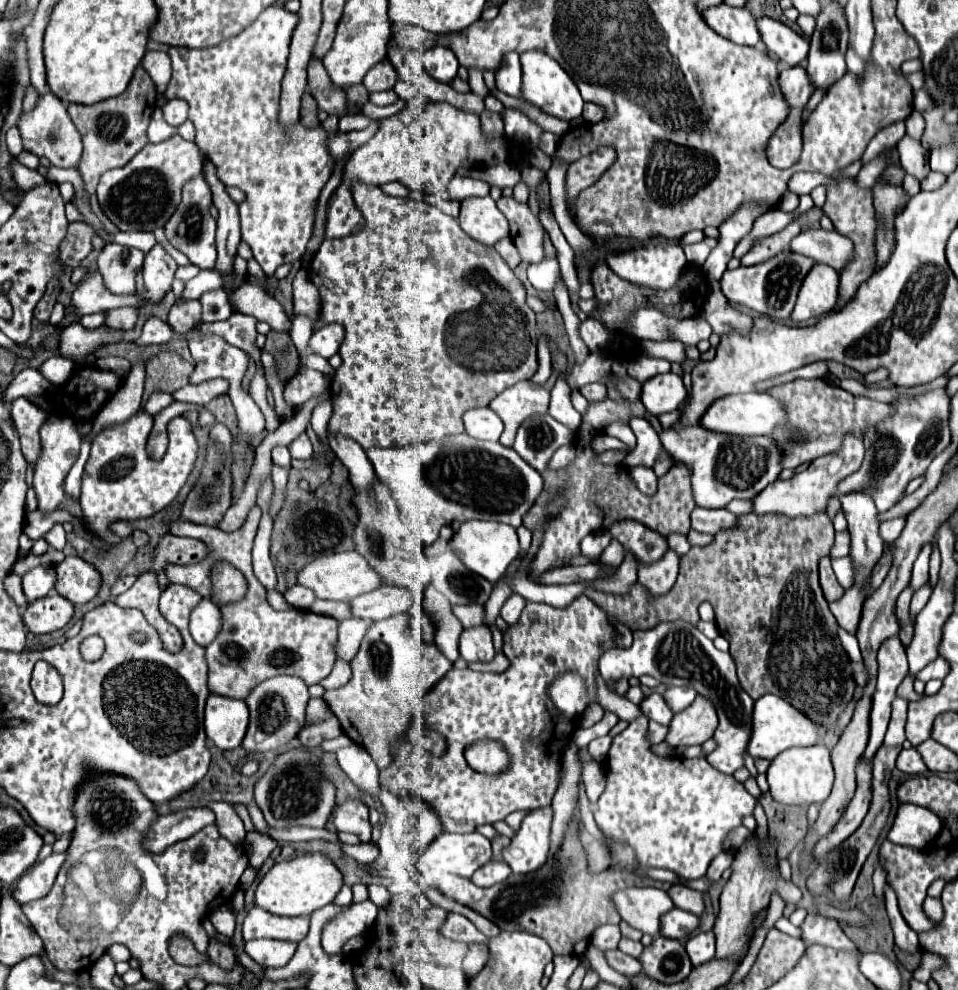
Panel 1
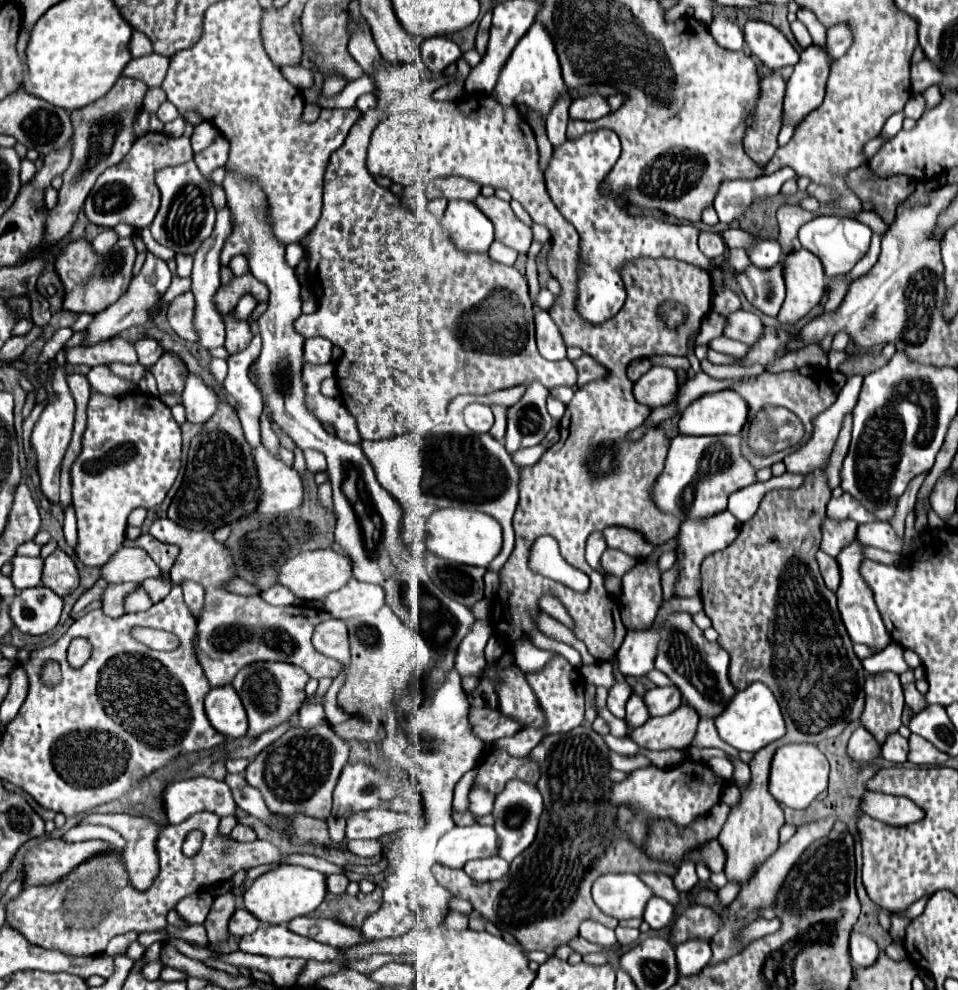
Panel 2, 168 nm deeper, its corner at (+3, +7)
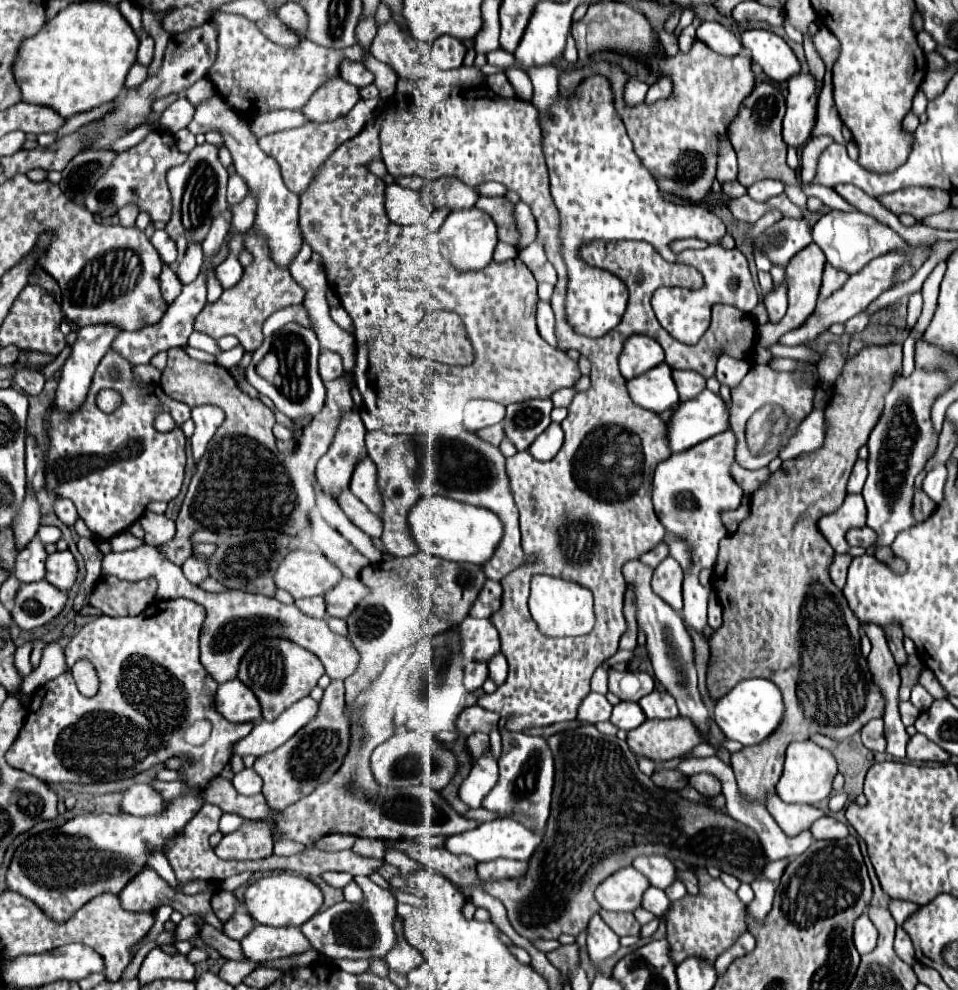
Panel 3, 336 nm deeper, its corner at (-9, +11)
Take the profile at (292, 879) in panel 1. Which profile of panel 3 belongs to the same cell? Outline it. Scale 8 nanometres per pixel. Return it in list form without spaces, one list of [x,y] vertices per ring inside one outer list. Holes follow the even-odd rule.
[[[279,872],[253,882],[245,892],[245,906],[257,924],[301,926],[323,906],[323,892],[309,878],[289,872]]]

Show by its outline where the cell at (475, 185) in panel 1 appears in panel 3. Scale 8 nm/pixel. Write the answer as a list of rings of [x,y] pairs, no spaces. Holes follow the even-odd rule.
[[[439,178],[435,182],[425,182],[421,190],[425,202],[433,202],[435,208],[447,206],[451,210],[475,206],[479,192],[473,186],[467,186],[459,178]]]

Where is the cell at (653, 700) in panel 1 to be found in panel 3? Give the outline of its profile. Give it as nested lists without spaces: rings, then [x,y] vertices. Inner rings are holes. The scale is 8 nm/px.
[[[619,702],[615,708],[613,708],[613,714],[609,718],[617,728],[621,730],[633,730],[637,726],[641,726],[647,718],[645,718],[645,712],[641,710],[641,706],[637,702]]]

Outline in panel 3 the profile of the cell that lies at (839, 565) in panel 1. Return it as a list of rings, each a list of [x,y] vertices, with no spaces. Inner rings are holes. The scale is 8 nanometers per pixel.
[[[847,494],[843,506],[819,520],[819,530],[823,536],[827,536],[831,548],[839,554],[849,550],[847,544],[847,530],[851,528],[863,528],[867,520],[867,508],[861,494]]]

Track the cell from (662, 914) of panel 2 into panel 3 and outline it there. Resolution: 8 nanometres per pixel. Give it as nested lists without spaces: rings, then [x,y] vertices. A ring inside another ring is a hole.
[[[651,886],[649,892],[645,892],[645,896],[643,896],[643,908],[653,912],[657,918],[661,918],[669,910],[669,906],[671,906],[671,902],[669,902],[667,894],[659,888]]]

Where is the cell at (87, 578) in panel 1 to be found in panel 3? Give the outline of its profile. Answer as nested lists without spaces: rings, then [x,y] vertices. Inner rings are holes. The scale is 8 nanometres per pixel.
[[[69,550],[55,552],[47,558],[47,582],[57,586],[59,590],[71,590],[77,580],[77,562]]]

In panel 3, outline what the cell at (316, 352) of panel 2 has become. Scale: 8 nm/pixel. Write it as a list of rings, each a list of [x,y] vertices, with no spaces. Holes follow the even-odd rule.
[[[321,350],[321,356],[319,356],[319,374],[323,378],[323,382],[327,380],[333,380],[337,376],[343,374],[343,364],[341,364],[341,356],[333,350]]]

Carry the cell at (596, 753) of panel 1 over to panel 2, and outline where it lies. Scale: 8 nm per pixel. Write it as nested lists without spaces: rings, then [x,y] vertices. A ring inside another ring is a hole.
[[[607,734],[607,736],[605,736],[605,744],[607,744],[613,752],[623,754],[623,756],[635,756],[635,754],[639,754],[637,744],[631,742],[631,738],[627,738],[627,736],[623,736],[623,738],[615,738],[615,736]]]

